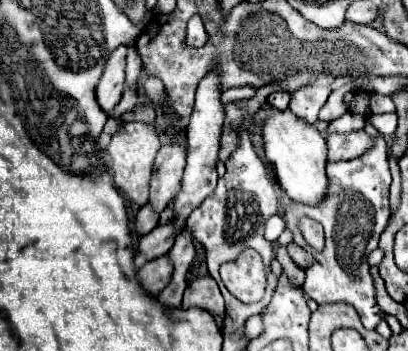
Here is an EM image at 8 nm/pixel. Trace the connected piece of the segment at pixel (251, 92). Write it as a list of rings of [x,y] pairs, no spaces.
[[[235,87],[235,89],[227,89],[227,91],[221,95],[221,101],[223,101],[223,103],[243,101],[243,99],[255,97],[255,93],[257,93],[255,87]]]

